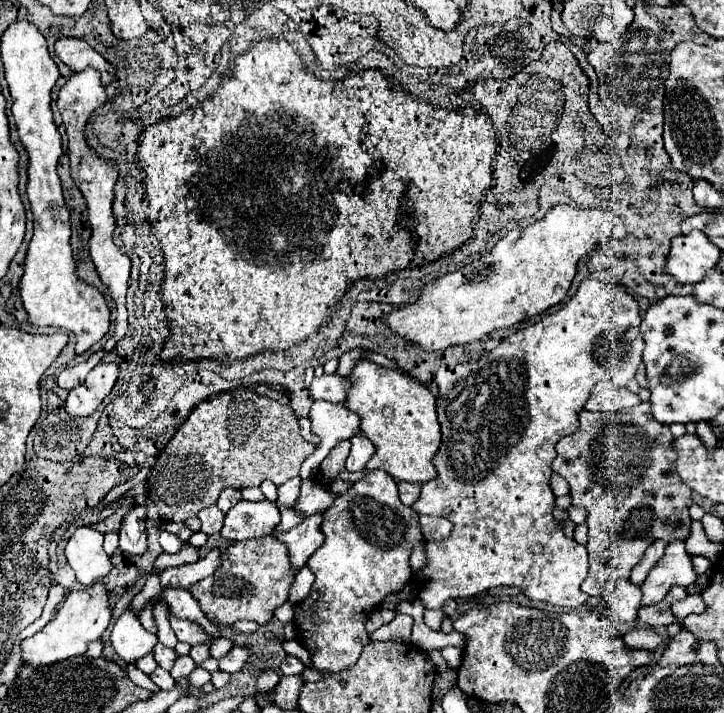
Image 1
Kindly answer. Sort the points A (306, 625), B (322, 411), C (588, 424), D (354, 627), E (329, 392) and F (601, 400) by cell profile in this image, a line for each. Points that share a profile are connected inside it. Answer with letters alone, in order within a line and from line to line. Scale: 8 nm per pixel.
A D
B
C
E
F

